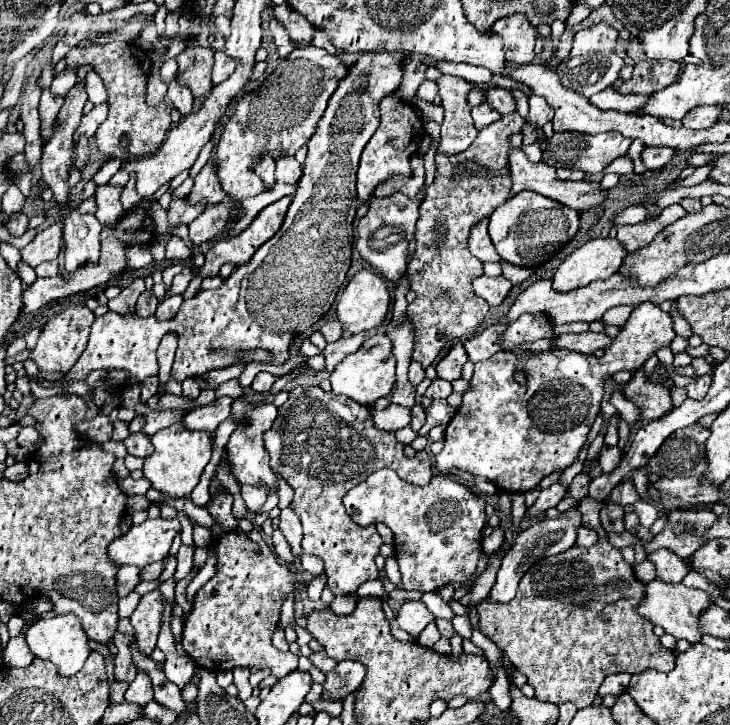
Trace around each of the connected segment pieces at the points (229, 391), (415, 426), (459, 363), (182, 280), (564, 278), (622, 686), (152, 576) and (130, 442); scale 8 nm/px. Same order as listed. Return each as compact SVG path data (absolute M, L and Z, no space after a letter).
M236 378L222 383L215 390L216 398L229 396L234 399L234 398L237 398L238 396L242 396L243 394L244 394L244 390L242 386L240 386L240 383Z
M416 404L416 406L412 408L412 422L410 422L412 430L418 432L418 430L424 426L424 422L426 422L426 412L424 412L424 408L422 408L420 404Z
M456 342L456 344L450 348L450 352L436 364L438 378L448 380L448 382L460 378L460 370L462 370L462 366L464 366L466 360L468 360L468 356L466 356L466 352L464 352L462 342Z
M186 268L181 273L177 274L172 281L170 289L167 290L166 298L182 294L188 287L193 277L194 274L190 268Z
M588 240L554 270L552 286L558 292L570 292L594 280L606 280L618 272L624 256L626 250L618 240Z
M629 673L610 674L604 678L602 686L598 688L598 696L600 698L604 698L606 695L618 696L628 688L628 682L630 682Z
M152 562L150 566L146 566L146 568L142 568L142 582L150 582L150 580L156 580L158 576L160 576L160 572L162 572L162 562Z
M136 432L136 434L130 434L126 440L124 440L126 448L130 454L138 456L138 458L146 458L148 454L152 454L152 442L148 438L148 434L144 432Z

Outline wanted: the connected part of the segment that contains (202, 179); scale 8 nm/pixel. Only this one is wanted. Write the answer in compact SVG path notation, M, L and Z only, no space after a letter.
M208 162L200 174L194 178L194 188L190 190L190 194L186 196L188 204L198 204L198 202L206 202L208 206L214 204L222 204L226 202L226 194L220 188L220 182L216 178L216 168L212 162Z

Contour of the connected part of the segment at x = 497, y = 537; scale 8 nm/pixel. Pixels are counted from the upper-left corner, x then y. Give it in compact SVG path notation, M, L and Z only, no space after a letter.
M500 524L498 528L494 528L494 532L482 540L482 548L484 548L486 554L492 554L494 550L498 550L498 546L502 542L504 542L504 524Z

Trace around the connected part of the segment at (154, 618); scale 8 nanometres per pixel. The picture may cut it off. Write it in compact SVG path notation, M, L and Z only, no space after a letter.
M158 590L140 596L140 602L130 616L130 624L134 626L135 642L142 654L150 655L156 647L156 638L160 632L160 614L162 614L162 596Z

